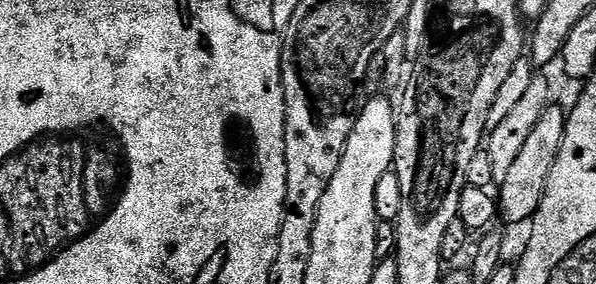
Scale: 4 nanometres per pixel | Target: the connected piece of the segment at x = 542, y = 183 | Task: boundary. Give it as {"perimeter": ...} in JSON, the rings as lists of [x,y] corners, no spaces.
{"perimeter":[[[551,105],[540,113],[540,121],[532,129],[528,142],[520,149],[514,164],[508,168],[508,177],[500,184],[497,192],[497,202],[500,204],[500,215],[510,223],[522,223],[533,220],[538,211],[540,201],[544,197],[544,189],[548,185],[548,177],[552,173],[552,165],[562,148],[564,133],[566,132],[567,108]]]}

